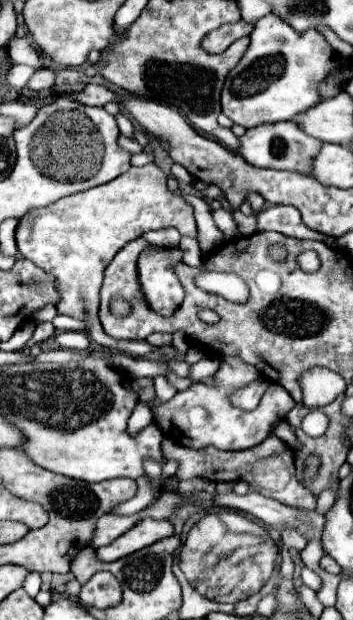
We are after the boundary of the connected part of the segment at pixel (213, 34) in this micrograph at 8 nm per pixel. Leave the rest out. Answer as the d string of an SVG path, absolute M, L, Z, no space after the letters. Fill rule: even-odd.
M244 19L236 21L236 23L228 23L222 25L214 31L210 31L204 39L202 39L202 49L208 53L222 53L230 43L234 43L240 37L250 35L254 29L254 23L248 23Z

